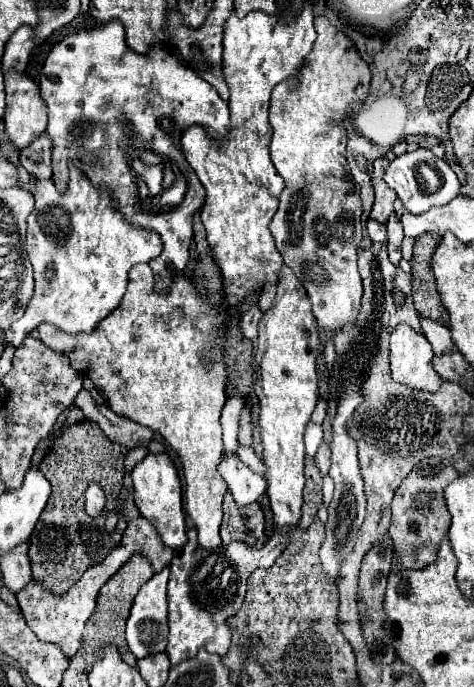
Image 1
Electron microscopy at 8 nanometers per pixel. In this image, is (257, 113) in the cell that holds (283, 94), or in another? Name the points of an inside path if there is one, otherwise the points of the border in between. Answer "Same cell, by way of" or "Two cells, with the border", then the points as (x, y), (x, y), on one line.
Two cells, with the border (274, 165), (269, 150), (272, 138), (272, 126), (269, 122), (272, 91), (282, 81), (298, 76), (306, 57), (313, 49)

